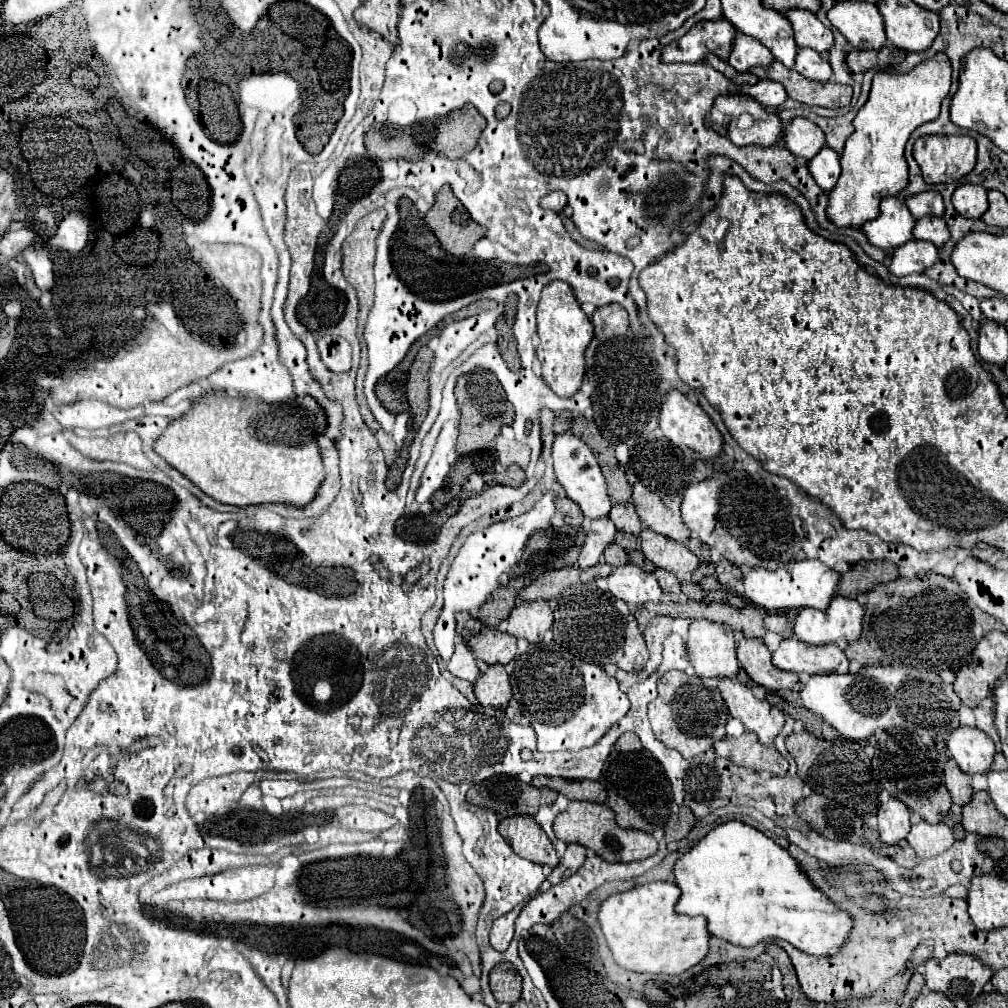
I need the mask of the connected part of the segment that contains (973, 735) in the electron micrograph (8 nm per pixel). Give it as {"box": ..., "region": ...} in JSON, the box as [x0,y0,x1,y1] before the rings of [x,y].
{"box":[947,726,995,774],"region":[[[959,726],[949,734],[947,750],[959,768],[967,774],[985,774],[991,768],[995,756],[993,740],[985,732],[969,726]]]}

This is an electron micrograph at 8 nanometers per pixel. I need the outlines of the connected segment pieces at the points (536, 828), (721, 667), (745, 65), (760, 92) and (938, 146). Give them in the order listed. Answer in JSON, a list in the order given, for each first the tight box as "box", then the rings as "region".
[{"box":[499,816,559,866],"region":[[[509,816],[499,822],[499,832],[511,844],[511,848],[541,866],[557,866],[559,856],[543,832],[543,828],[531,816]]]},{"box":[687,622,739,678],"region":[[[691,622],[687,636],[687,656],[700,677],[733,678],[739,672],[733,630],[719,622]]]},{"box":[727,34,773,72],"region":[[[737,34],[727,62],[739,72],[749,72],[755,66],[761,66],[761,68],[771,66],[773,54],[769,50],[765,50],[765,46],[761,46],[761,42],[753,40],[745,34]]]},{"box":[741,80,787,108],"region":[[[759,80],[755,86],[745,84],[745,86],[741,86],[741,92],[755,98],[763,106],[771,106],[771,108],[777,108],[787,100],[785,88],[773,80]]]},{"box":[913,136,977,184],"region":[[[923,136],[913,146],[913,156],[927,184],[953,184],[965,178],[977,160],[977,142],[969,136]]]}]

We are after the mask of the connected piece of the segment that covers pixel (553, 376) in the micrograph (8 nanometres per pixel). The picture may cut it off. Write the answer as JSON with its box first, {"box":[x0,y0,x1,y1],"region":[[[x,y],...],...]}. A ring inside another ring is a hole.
{"box":[537,280,593,396],"region":[[[551,280],[545,284],[541,292],[541,300],[537,306],[537,332],[539,332],[539,346],[537,358],[543,366],[543,380],[557,396],[573,396],[583,380],[585,372],[585,348],[593,338],[593,326],[585,312],[579,308],[573,290],[563,280]]]}

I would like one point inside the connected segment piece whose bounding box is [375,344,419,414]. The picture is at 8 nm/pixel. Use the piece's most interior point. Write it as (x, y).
(391, 389)

